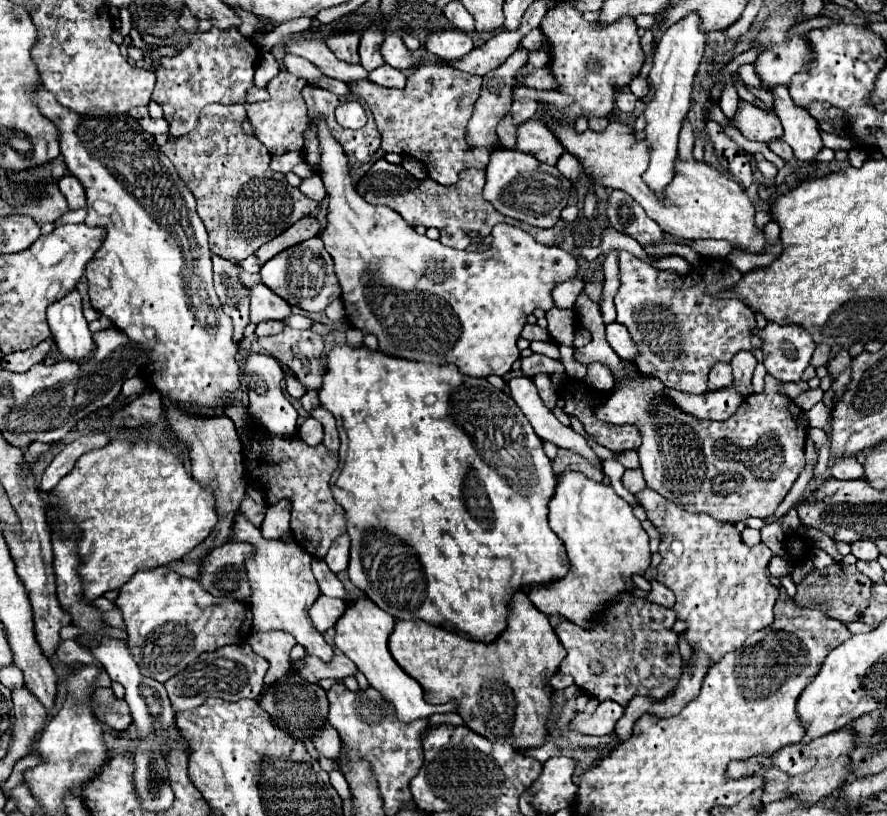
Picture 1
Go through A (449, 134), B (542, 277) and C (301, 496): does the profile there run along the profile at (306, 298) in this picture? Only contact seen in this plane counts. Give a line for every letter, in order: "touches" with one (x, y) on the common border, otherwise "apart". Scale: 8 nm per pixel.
A: apart
B: touches (332, 264)
C: apart

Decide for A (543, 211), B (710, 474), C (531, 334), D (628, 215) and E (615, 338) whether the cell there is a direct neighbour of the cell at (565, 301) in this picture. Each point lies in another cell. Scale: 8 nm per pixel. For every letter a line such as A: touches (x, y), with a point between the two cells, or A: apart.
A: apart
B: touches (577, 299)
C: apart
D: apart
E: apart

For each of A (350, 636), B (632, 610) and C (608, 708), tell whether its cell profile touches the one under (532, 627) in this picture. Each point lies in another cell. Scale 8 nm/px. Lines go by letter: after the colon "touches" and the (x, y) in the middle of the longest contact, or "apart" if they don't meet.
A: touches (413, 677)
B: touches (563, 648)
C: apart

